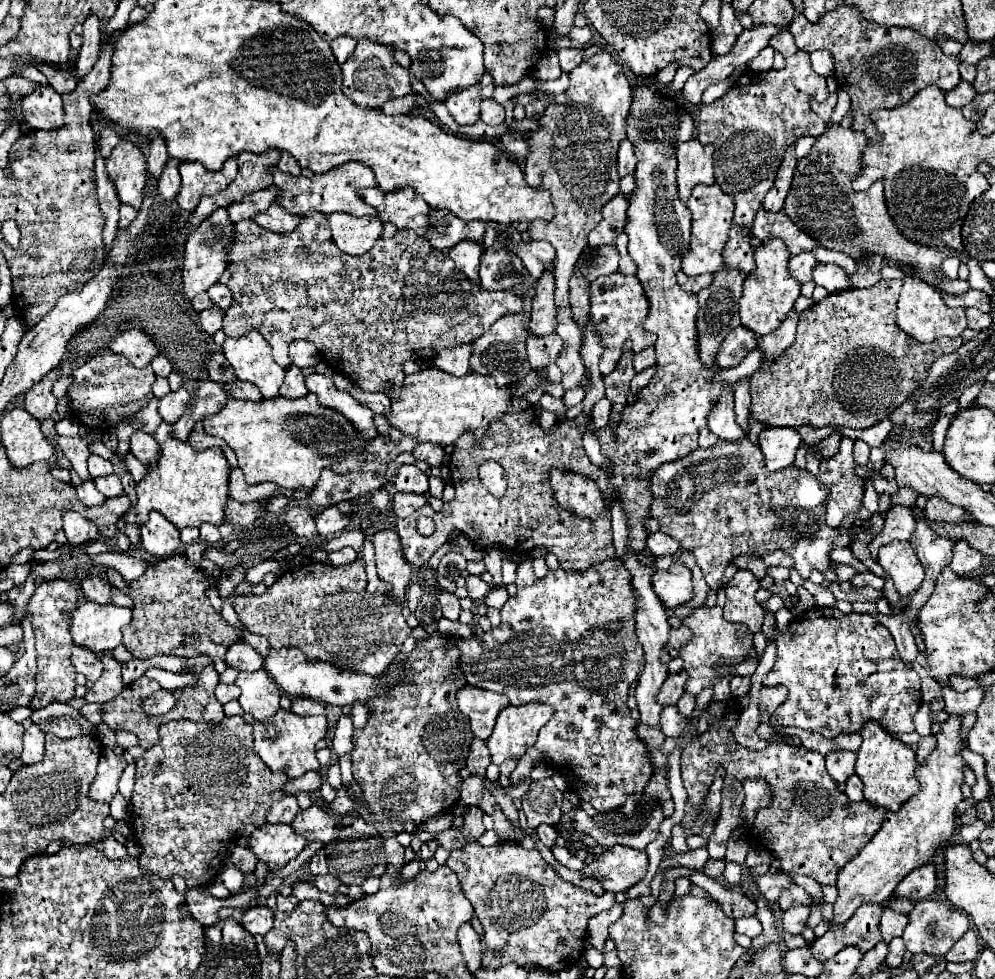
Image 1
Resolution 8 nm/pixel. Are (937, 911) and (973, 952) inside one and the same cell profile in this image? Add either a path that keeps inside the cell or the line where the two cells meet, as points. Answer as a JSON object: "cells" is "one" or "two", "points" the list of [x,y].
{"cells":"two","points":[[944,956],[965,935],[965,932],[968,932],[970,929],[973,928]]}

